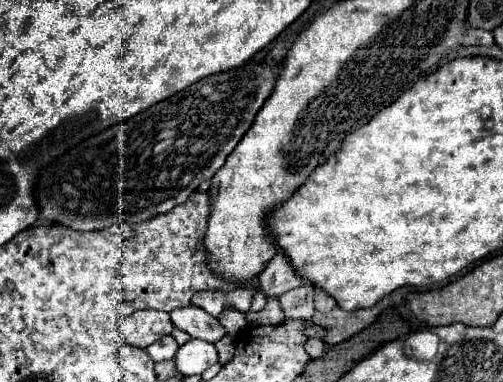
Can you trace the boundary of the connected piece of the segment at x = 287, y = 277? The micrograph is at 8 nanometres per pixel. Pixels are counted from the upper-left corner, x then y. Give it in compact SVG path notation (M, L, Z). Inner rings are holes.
M277 251L277 255L259 273L259 285L267 297L279 297L289 289L301 287L303 283L305 281L301 279L301 275L295 273L289 257L283 251Z

